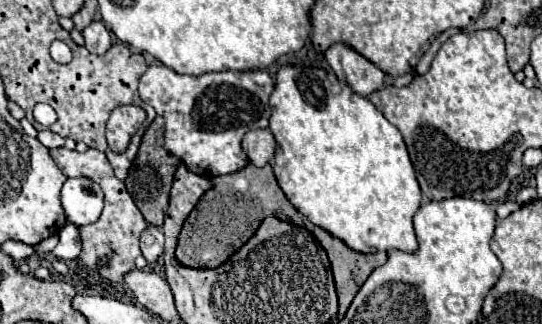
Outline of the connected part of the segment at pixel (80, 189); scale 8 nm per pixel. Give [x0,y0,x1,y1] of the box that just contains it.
[62,178,104,226]

